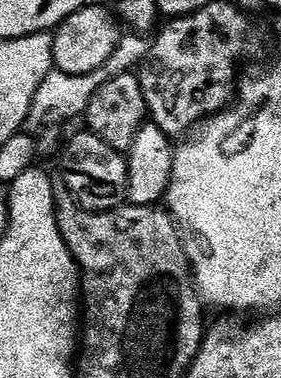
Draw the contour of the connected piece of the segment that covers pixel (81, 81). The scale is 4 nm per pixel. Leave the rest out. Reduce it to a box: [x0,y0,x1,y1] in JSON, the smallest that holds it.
[27,32,150,136]

